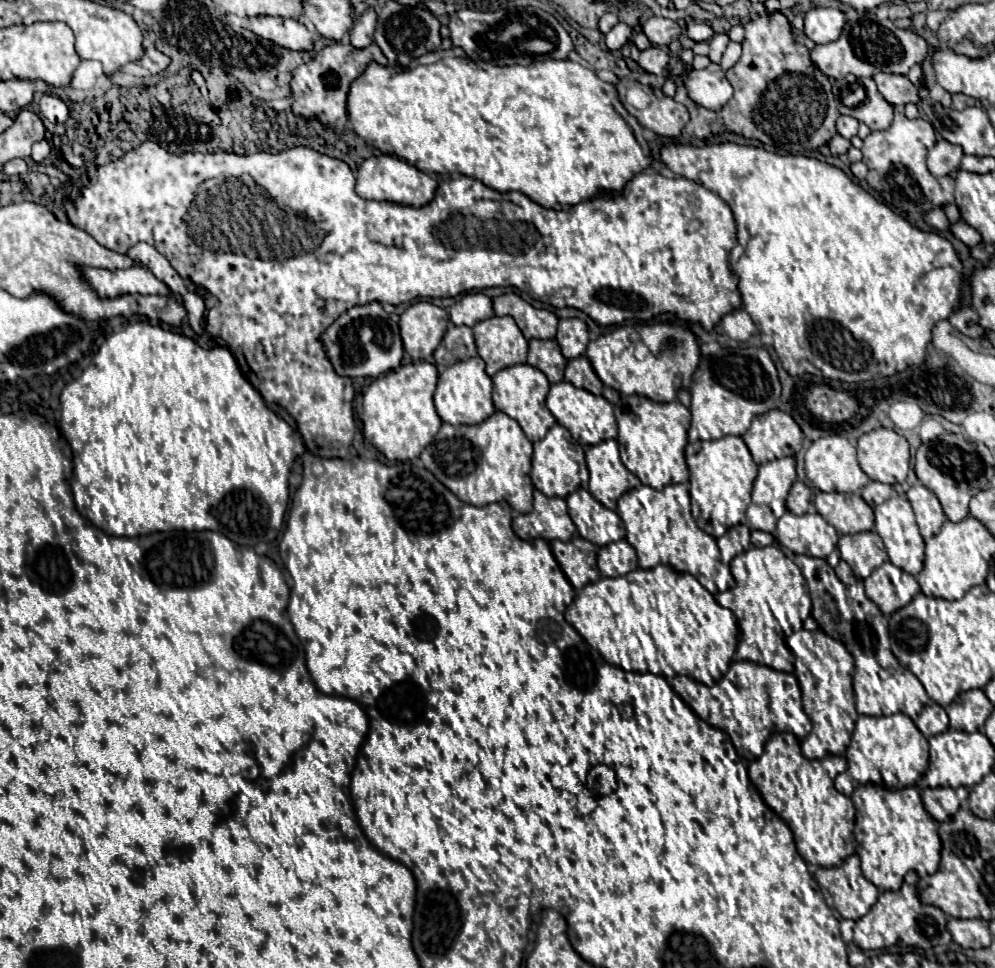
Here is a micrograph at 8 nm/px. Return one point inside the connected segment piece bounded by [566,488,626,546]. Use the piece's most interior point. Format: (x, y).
(595, 522)

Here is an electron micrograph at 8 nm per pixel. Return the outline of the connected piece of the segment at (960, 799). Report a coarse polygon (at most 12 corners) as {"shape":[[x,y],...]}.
{"shape":[[966,787],[924,788],[924,808],[938,822],[952,818]]}

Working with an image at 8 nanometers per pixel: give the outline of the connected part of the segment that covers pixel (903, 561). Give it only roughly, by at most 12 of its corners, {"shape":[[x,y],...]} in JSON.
{"shape":[[904,496],[876,506],[876,532],[894,566],[916,576],[924,540]]}

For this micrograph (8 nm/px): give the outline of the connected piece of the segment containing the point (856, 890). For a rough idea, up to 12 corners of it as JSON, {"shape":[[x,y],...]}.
{"shape":[[856,854],[814,878],[842,918],[858,920],[878,900]]}

